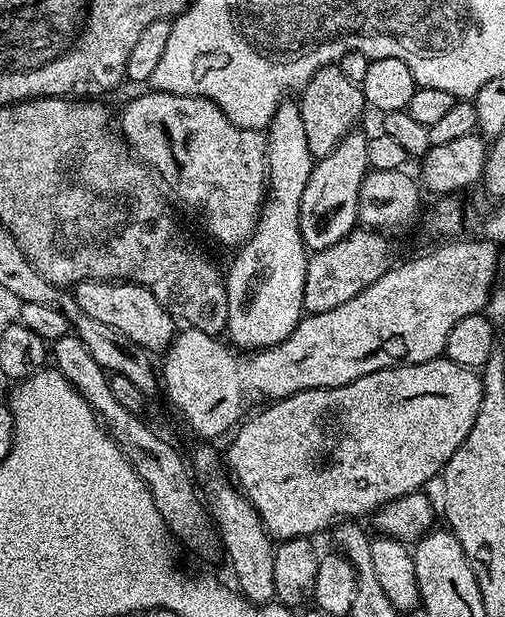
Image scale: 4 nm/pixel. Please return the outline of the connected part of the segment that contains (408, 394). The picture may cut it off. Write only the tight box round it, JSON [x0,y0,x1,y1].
[225,356,482,540]

